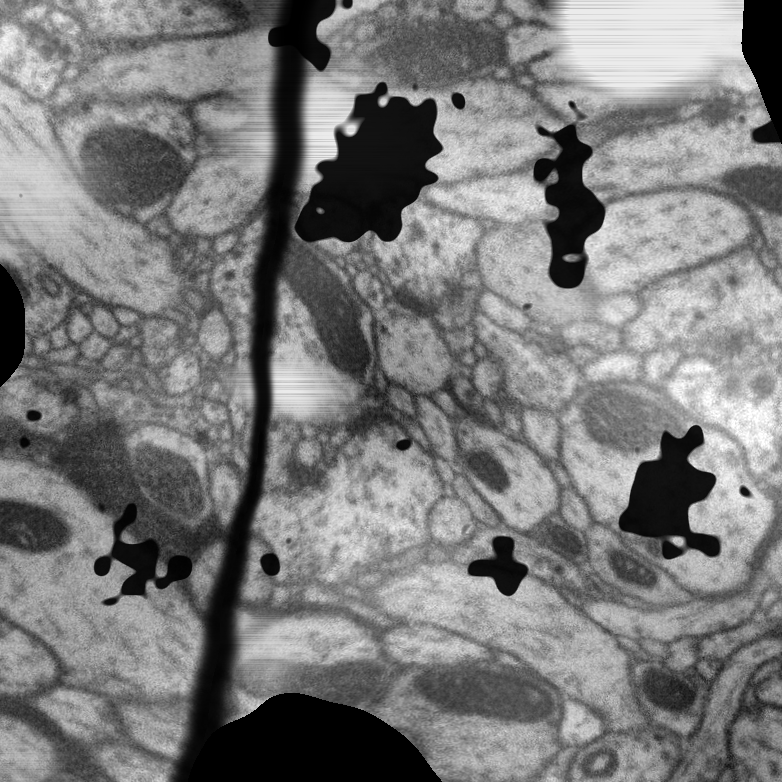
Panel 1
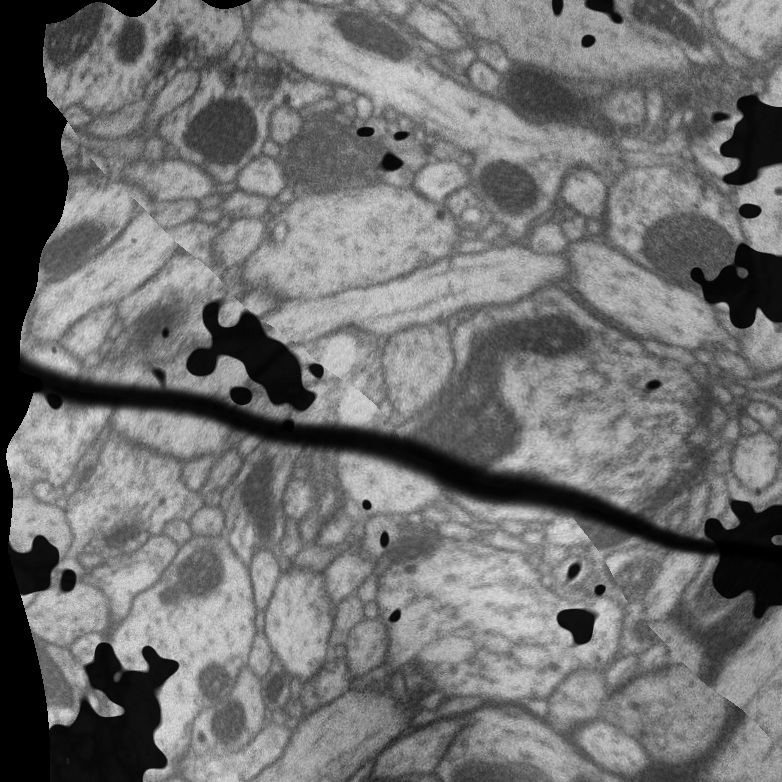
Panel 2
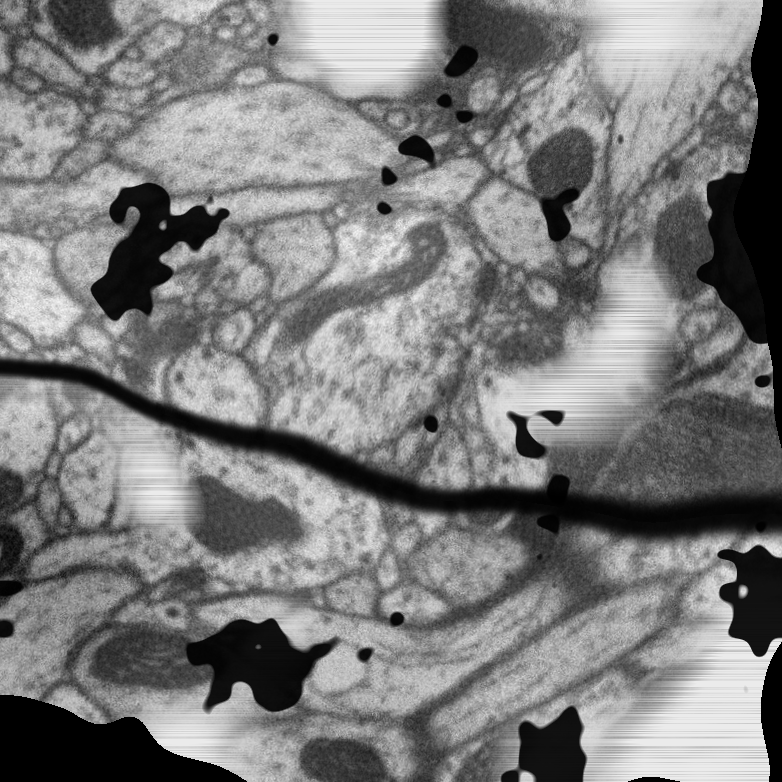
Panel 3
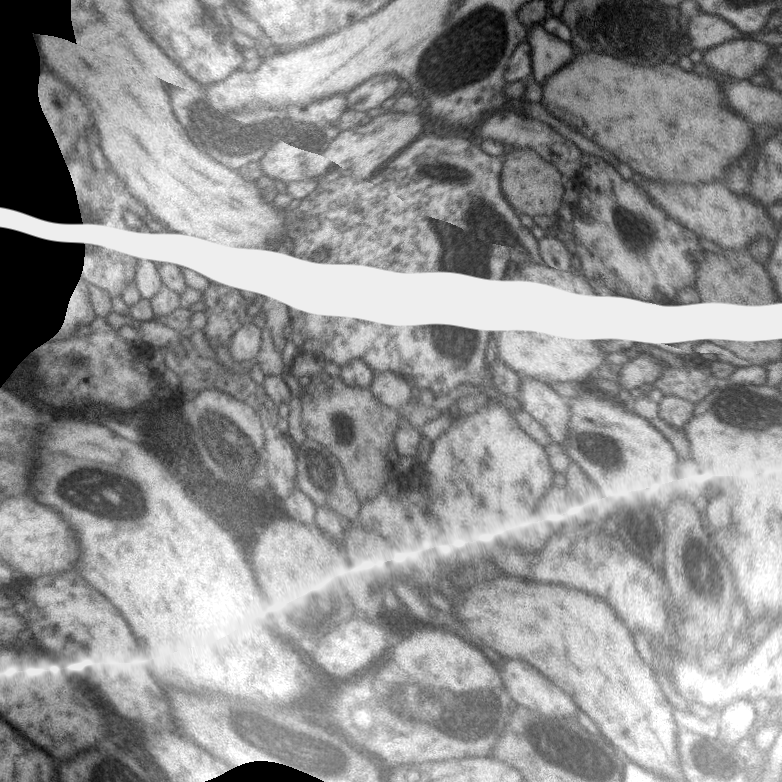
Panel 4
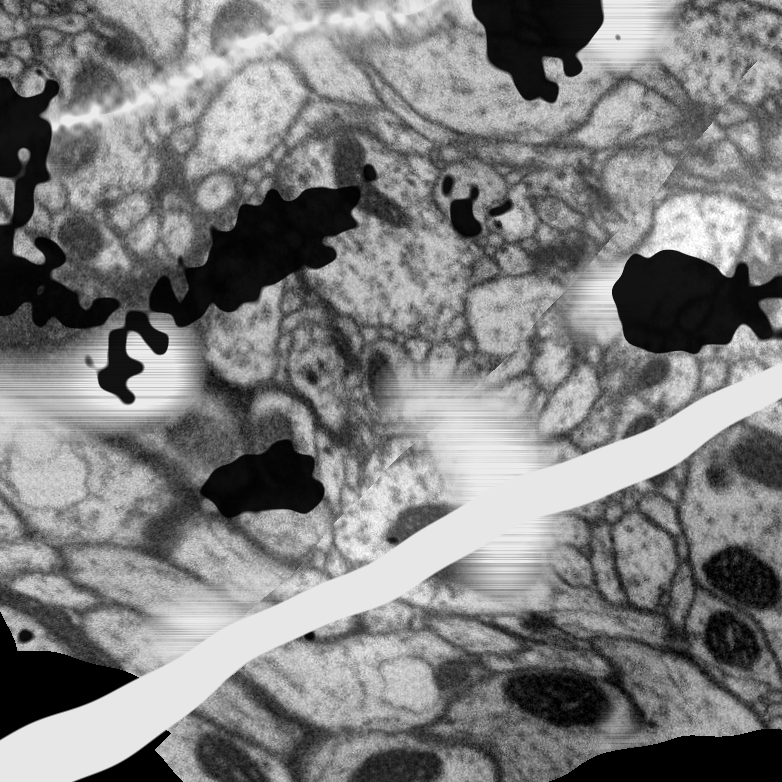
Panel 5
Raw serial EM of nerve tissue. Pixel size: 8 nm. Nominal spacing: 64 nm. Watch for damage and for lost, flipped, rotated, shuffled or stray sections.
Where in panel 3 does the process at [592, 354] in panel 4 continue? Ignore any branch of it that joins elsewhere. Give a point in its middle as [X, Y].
[222, 399]

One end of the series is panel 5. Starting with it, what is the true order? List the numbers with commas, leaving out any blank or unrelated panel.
5, 3, 2, 1, 4

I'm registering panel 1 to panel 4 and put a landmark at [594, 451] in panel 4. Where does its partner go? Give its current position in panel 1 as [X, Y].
[475, 465]

